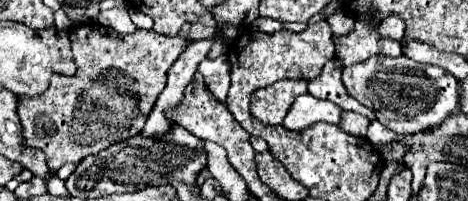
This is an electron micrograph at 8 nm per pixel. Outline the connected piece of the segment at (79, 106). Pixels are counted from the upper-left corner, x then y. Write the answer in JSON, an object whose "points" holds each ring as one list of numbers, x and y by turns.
{"points":[[100,23,78,25,68,31,72,41,72,53,76,61,76,75,52,75,50,87,38,97,18,95,18,115,24,129,24,139,28,147,38,147,46,153,46,161,52,173,56,173,64,163,80,163,80,159,88,155,96,155,112,143,120,143,138,135,160,95,166,87,168,69,180,57,180,53,188,45,190,29,184,25,182,33,176,37,164,37,154,29,136,29,130,35,122,35,112,27,104,27]]}

